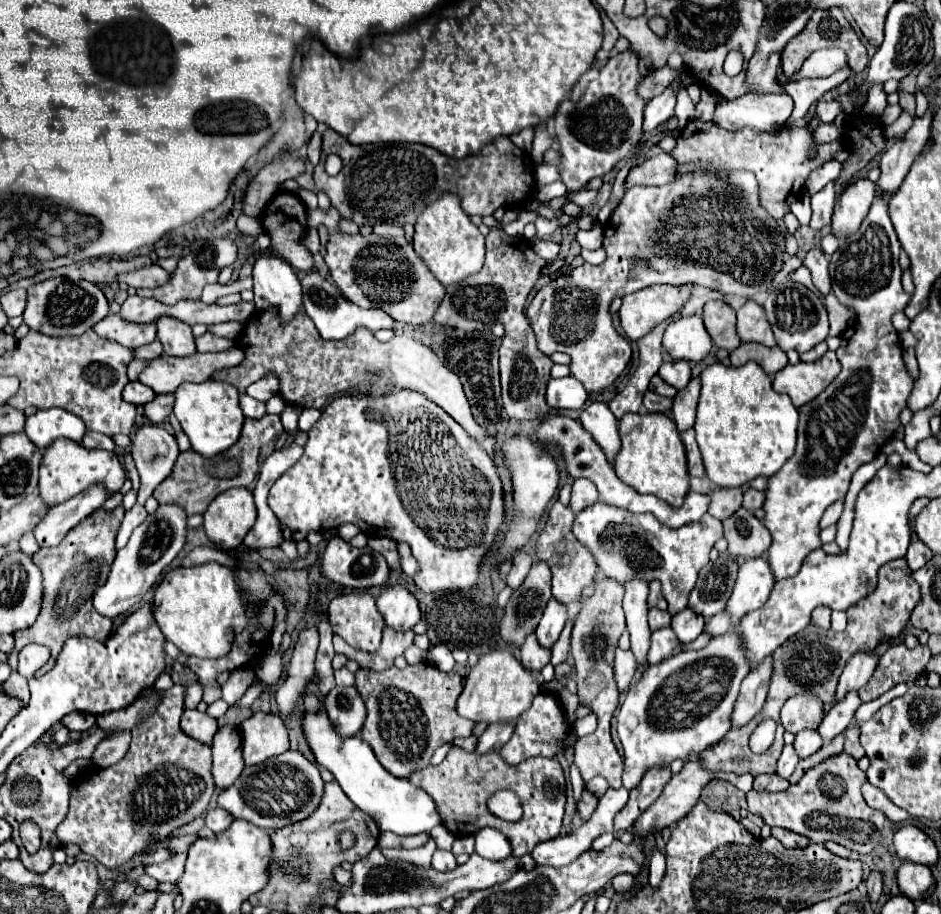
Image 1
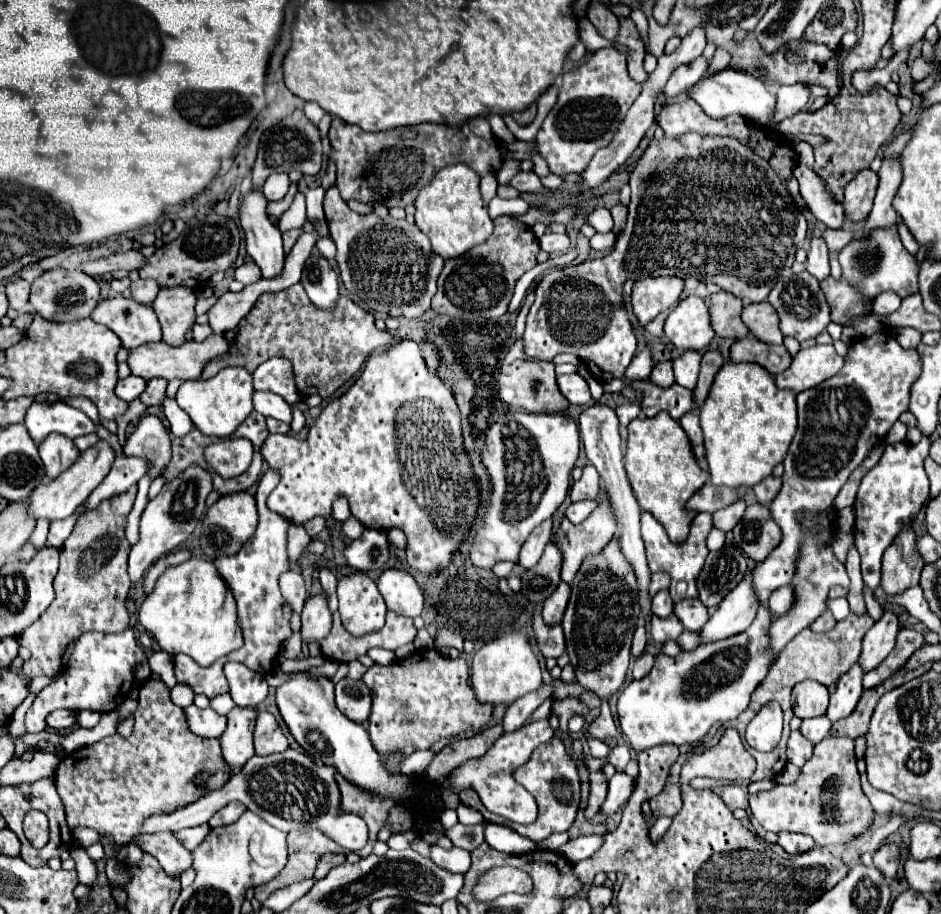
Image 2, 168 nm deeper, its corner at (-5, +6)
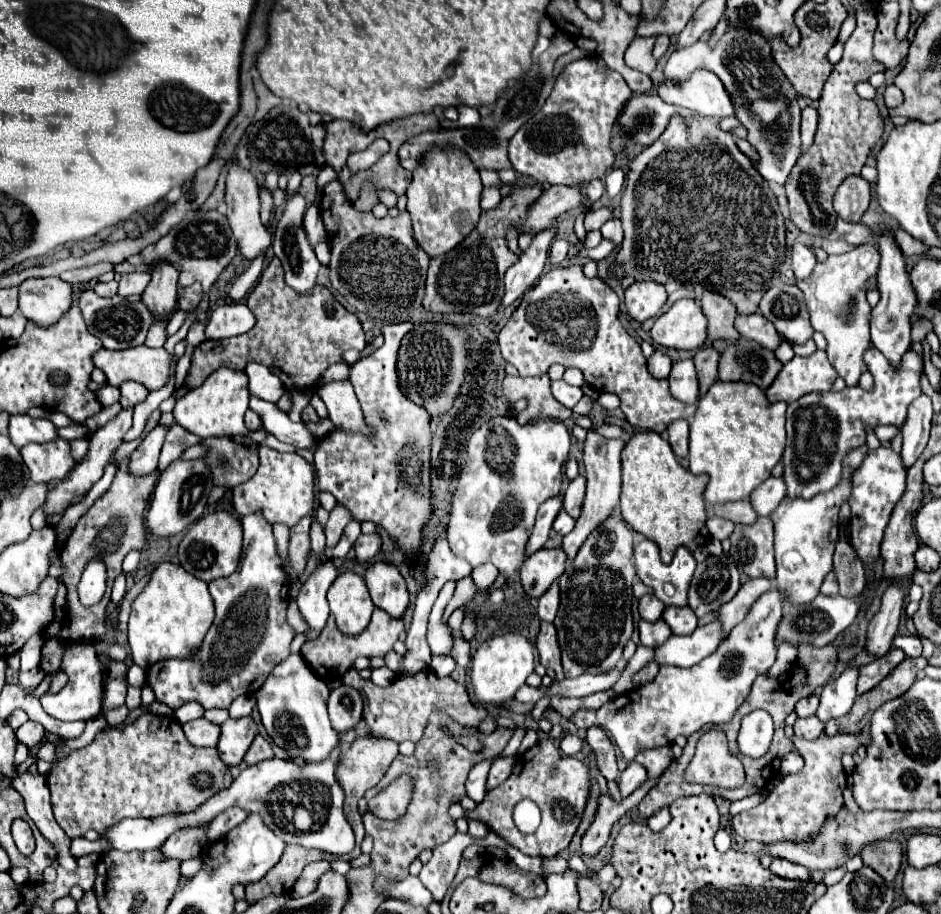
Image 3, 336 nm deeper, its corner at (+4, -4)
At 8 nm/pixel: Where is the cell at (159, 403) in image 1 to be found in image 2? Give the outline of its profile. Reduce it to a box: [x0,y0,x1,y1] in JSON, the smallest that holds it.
[141,379,167,405]

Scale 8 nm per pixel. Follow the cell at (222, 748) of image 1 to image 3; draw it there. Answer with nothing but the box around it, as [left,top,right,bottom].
[218,717,258,767]

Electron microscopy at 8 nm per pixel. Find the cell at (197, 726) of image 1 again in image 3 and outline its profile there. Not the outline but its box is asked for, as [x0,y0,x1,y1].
[182,717,220,747]

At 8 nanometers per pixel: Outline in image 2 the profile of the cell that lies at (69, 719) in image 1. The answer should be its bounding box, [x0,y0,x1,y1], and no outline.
[45,709,75,729]

